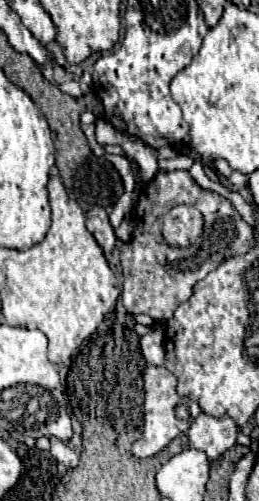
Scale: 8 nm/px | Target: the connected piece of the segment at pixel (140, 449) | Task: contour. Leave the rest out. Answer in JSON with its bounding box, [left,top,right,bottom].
[133,367,201,459]

